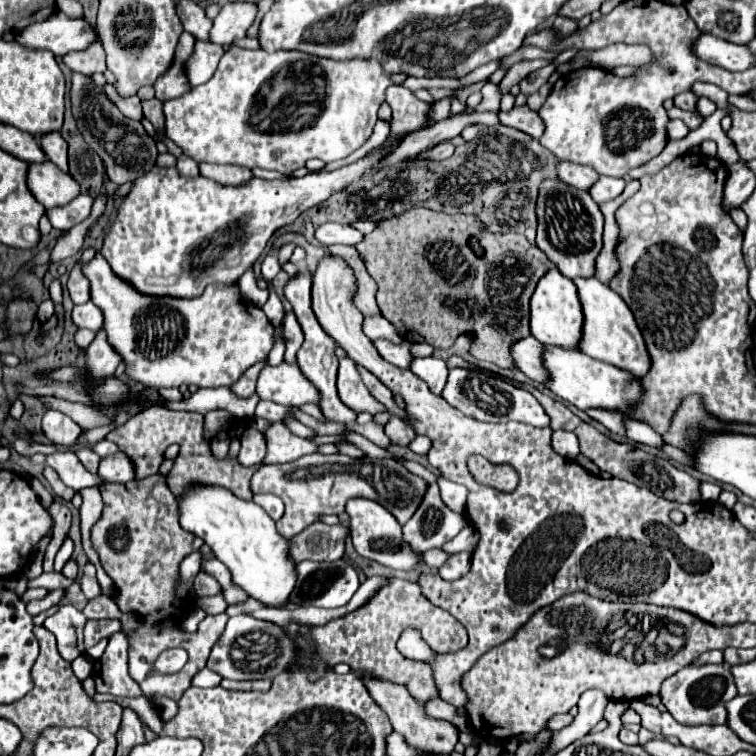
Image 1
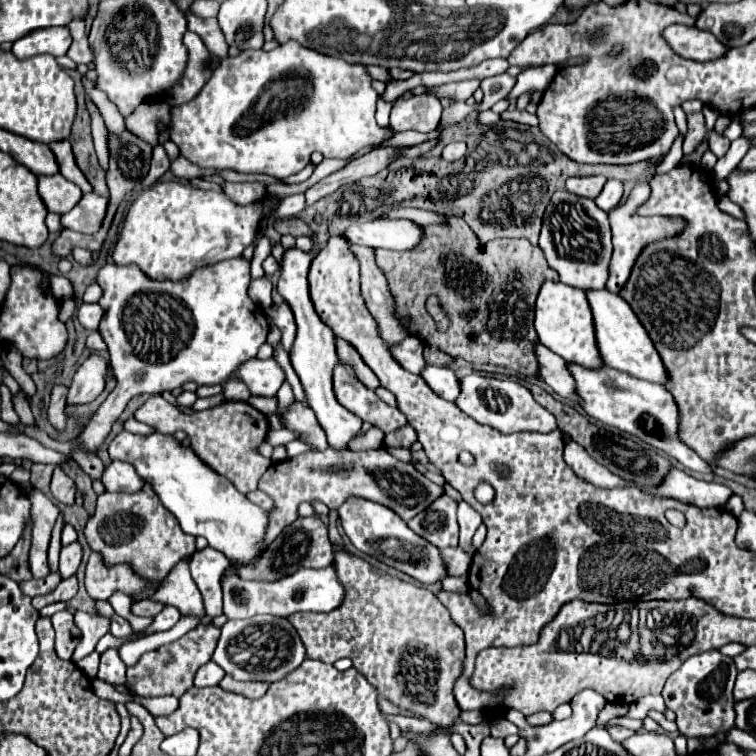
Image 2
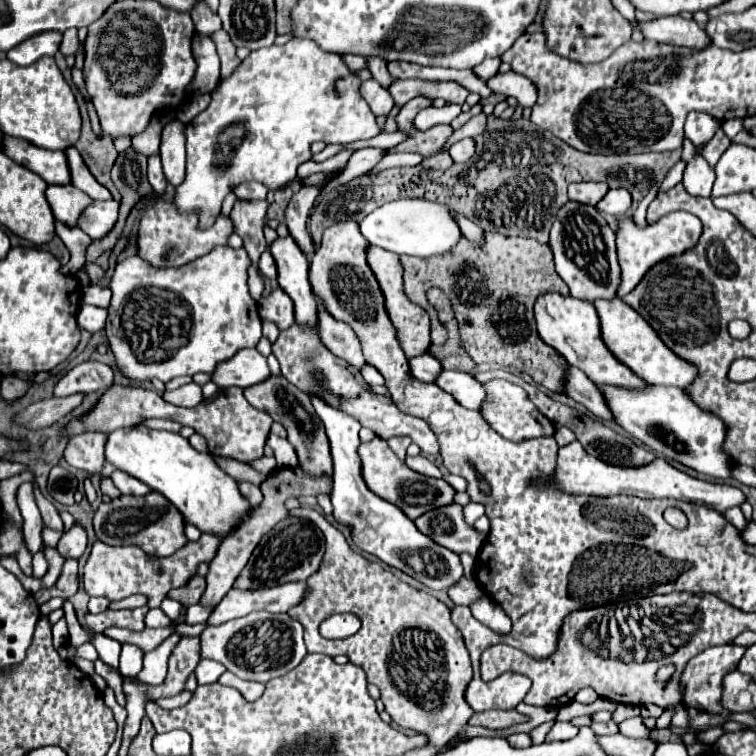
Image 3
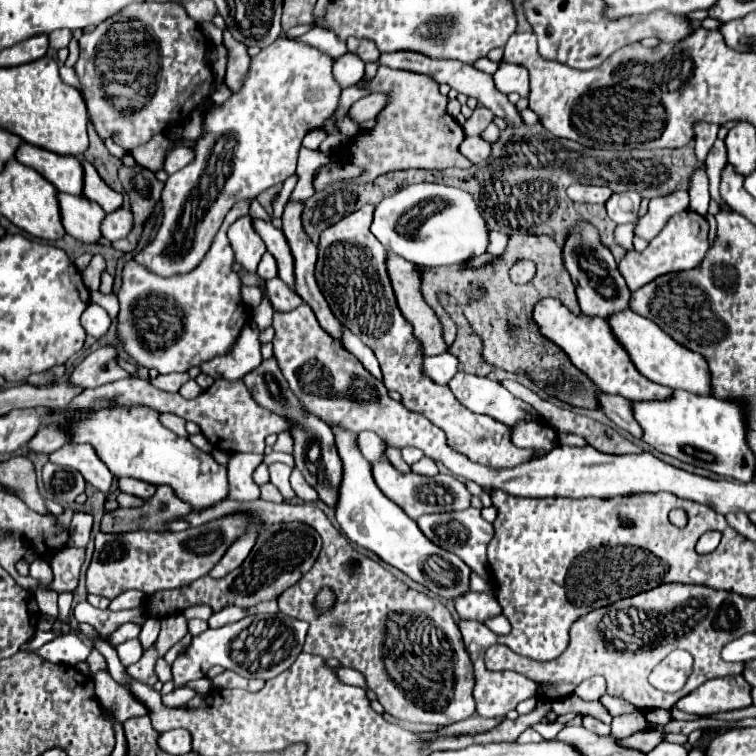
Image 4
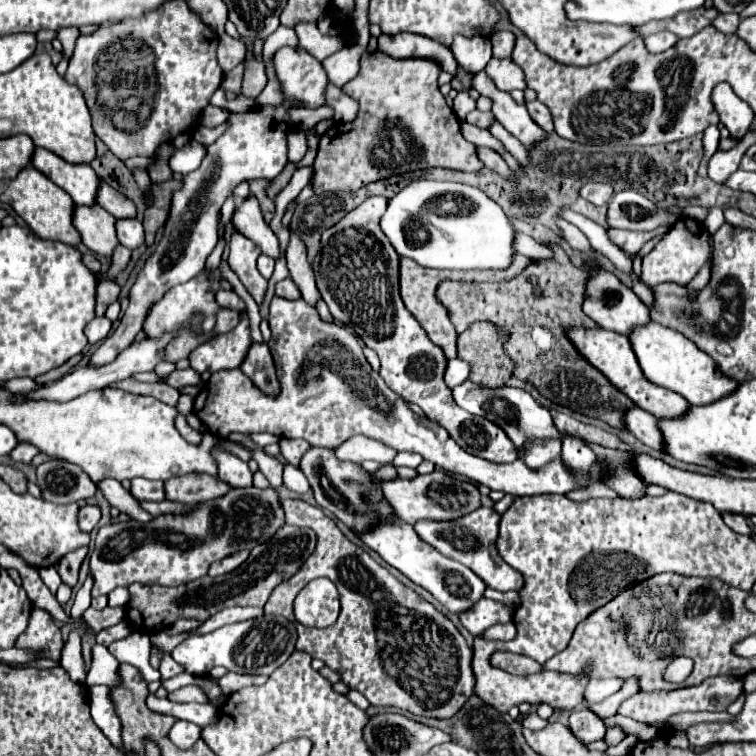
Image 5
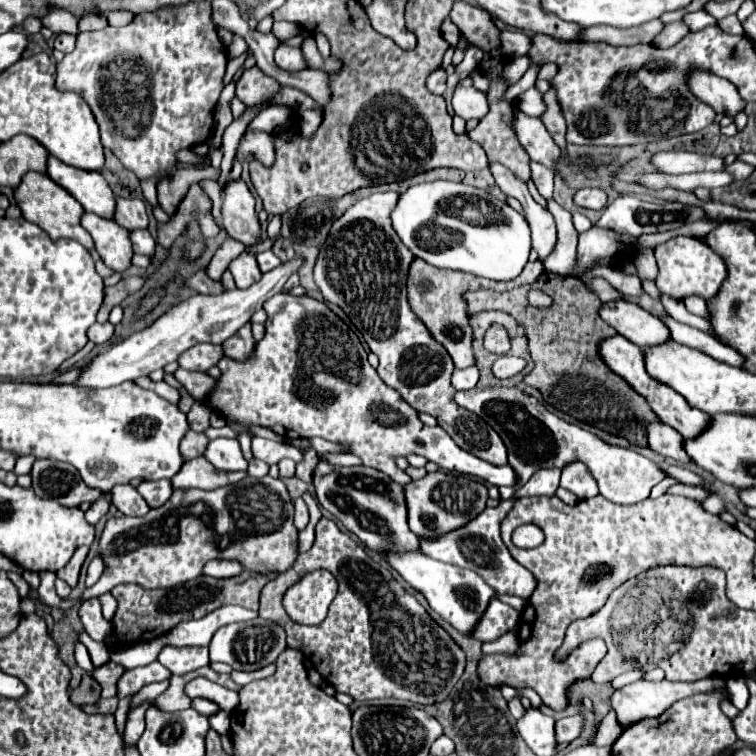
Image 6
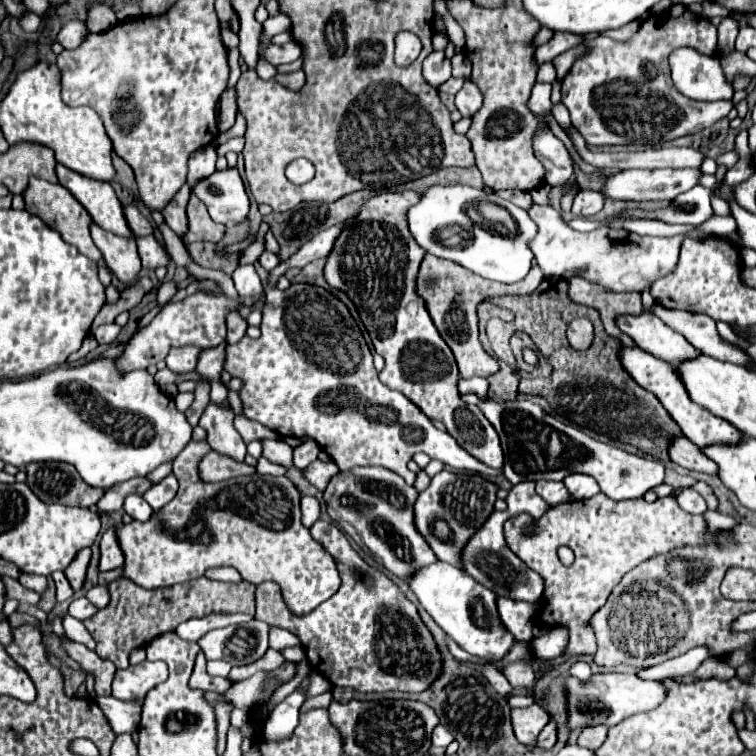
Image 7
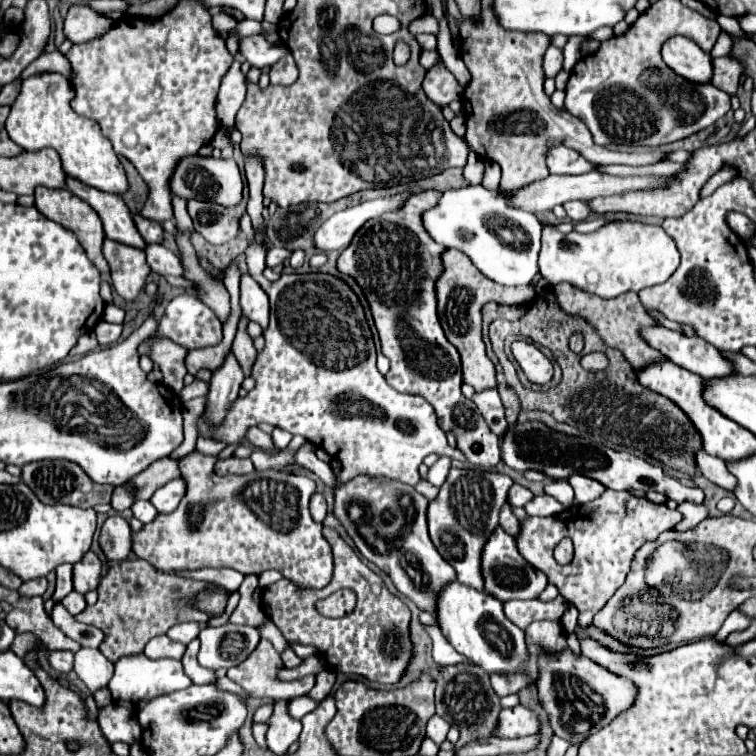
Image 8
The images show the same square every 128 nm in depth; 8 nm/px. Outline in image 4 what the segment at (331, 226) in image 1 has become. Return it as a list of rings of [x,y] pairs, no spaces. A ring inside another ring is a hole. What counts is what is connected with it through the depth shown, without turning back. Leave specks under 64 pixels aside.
[[[438,182],[410,184],[396,194],[384,198],[374,212],[372,234],[386,250],[400,254],[418,266],[450,266],[462,264],[488,250],[488,220],[478,210],[476,198],[460,188]]]

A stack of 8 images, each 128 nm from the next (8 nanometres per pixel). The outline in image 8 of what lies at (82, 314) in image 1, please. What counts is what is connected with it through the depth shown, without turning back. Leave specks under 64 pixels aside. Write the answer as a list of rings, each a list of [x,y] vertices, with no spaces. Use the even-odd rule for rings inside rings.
[[[100,320],[98,326],[96,326],[96,338],[100,342],[100,346],[110,346],[110,344],[116,344],[118,338],[120,338],[120,332],[122,332],[122,326],[120,324],[110,324],[106,320]]]

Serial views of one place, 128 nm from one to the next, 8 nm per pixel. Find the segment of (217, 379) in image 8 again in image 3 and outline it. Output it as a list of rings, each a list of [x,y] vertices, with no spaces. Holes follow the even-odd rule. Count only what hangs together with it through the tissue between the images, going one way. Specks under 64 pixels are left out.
[[[262,456],[262,458],[256,458],[254,462],[248,462],[254,470],[258,472],[264,472],[264,474],[270,474],[270,470],[276,468],[276,460],[274,456]],[[240,482],[240,494],[250,502],[250,504],[260,504],[262,502],[262,490],[250,482]]]

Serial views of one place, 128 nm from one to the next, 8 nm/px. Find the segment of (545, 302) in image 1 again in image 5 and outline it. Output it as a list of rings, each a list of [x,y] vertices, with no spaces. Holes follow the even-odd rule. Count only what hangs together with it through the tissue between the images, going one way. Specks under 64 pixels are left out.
[[[574,328],[574,330],[570,330],[570,340],[580,350],[580,354],[588,362],[592,362],[592,366],[596,366],[602,374],[606,374],[606,378],[620,392],[624,392],[636,406],[642,406],[646,412],[654,414],[656,418],[680,418],[686,412],[686,408],[690,408],[690,404],[680,394],[666,390],[666,388],[658,388],[656,384],[646,380],[646,376],[642,374],[642,370],[638,366],[634,352],[632,352],[628,336],[622,336],[622,334],[610,332],[610,330],[602,330],[602,328],[594,328],[594,330]]]

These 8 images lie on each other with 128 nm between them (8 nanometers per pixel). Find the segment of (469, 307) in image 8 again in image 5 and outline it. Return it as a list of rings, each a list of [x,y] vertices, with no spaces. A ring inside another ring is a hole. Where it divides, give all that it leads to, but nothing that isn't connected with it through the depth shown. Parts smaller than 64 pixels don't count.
[[[524,248],[516,250],[516,258],[514,264],[508,270],[432,270],[432,268],[424,268],[418,266],[412,258],[402,258],[400,260],[400,292],[402,292],[402,300],[406,304],[406,308],[410,310],[410,314],[420,322],[420,326],[428,332],[428,338],[442,346],[444,354],[448,358],[456,358],[458,356],[458,332],[454,330],[454,324],[450,322],[450,314],[446,310],[446,306],[442,306],[442,302],[438,302],[438,296],[434,294],[434,290],[438,288],[438,282],[444,280],[458,280],[458,282],[506,282],[510,278],[516,278],[522,270],[526,270],[526,266],[530,266],[530,258],[524,254]]]

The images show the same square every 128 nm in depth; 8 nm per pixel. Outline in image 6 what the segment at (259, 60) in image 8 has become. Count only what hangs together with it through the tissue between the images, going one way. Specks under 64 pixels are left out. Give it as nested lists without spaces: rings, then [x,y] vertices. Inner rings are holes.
[[[286,44],[278,46],[276,62],[284,70],[302,70],[302,68],[306,68],[306,62],[302,58],[300,48],[292,48],[292,46],[286,46]]]

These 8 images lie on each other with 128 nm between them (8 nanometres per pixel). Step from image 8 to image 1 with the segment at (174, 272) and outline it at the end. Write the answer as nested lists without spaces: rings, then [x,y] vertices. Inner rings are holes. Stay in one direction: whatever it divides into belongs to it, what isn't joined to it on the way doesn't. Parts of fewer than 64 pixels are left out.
[[[80,194],[78,198],[74,198],[70,204],[66,206],[58,206],[52,210],[46,210],[46,216],[50,218],[52,226],[60,232],[66,232],[70,228],[74,228],[76,224],[84,222],[90,216],[94,198],[88,194]]]

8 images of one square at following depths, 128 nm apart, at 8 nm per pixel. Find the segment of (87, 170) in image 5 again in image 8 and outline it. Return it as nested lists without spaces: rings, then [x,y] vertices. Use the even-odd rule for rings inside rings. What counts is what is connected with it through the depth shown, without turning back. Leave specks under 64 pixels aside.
[[[66,178],[66,188],[76,194],[78,198],[86,200],[100,216],[102,224],[104,224],[104,234],[106,238],[114,240],[114,242],[122,242],[122,244],[130,244],[138,250],[146,250],[146,242],[140,238],[132,214],[128,210],[128,206],[124,204],[122,196],[118,194],[108,194],[108,192],[100,192],[96,188],[90,188],[74,178]]]

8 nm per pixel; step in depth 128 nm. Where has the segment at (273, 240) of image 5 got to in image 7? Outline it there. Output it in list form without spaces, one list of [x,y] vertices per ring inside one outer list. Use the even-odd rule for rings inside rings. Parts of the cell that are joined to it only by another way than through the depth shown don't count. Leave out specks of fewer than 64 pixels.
[[[236,168],[216,170],[208,178],[198,180],[192,192],[208,206],[210,216],[220,224],[240,224],[248,216],[248,196]]]

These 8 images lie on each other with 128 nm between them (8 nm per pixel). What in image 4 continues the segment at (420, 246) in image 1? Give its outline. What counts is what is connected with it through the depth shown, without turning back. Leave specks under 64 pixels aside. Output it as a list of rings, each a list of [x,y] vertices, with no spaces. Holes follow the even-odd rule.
[[[512,234],[506,252],[500,256],[494,266],[486,266],[486,282],[482,283],[482,268],[460,270],[460,266],[440,266],[440,268],[424,268],[422,276],[422,294],[428,306],[436,312],[444,328],[444,342],[450,346],[456,338],[456,324],[448,316],[448,312],[440,306],[438,294],[446,292],[458,300],[468,318],[470,326],[483,341],[482,355],[486,362],[506,372],[528,376],[538,388],[542,388],[548,396],[554,396],[570,406],[598,410],[598,386],[578,370],[568,354],[558,348],[554,342],[544,338],[538,330],[538,324],[532,320],[532,312],[538,300],[542,298],[558,298],[570,312],[580,314],[580,306],[576,300],[576,288],[568,270],[562,264],[562,250],[550,236],[532,236],[532,234]],[[518,260],[532,260],[536,264],[536,276],[532,282],[524,286],[516,286],[510,282],[510,266]]]

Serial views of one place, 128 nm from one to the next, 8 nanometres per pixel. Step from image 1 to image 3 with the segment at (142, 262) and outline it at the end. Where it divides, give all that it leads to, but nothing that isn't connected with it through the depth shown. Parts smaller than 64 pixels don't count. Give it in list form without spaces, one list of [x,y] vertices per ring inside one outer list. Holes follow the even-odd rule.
[[[158,200],[154,206],[148,206],[140,220],[140,236],[138,236],[138,250],[140,256],[150,262],[152,266],[184,266],[192,262],[198,256],[208,254],[214,246],[226,244],[226,238],[232,234],[232,222],[230,218],[216,218],[216,224],[208,230],[196,228],[198,218],[196,214],[178,214],[176,206],[172,202]],[[168,254],[168,260],[164,262],[162,256]]]

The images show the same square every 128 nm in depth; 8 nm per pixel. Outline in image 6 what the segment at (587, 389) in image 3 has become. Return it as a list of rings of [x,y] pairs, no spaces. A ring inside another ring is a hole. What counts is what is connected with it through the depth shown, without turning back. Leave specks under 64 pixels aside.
[[[654,422],[654,424],[648,424],[646,432],[648,432],[648,446],[654,452],[658,452],[666,458],[690,464],[690,458],[688,458],[686,450],[682,450],[682,440],[684,438],[674,428],[670,428],[662,422]]]

